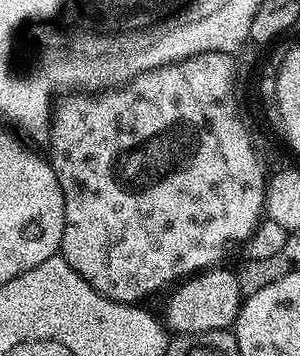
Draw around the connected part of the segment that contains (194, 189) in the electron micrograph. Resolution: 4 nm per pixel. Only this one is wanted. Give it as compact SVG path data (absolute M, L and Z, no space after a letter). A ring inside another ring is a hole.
M215 53L194 54L170 65L139 72L117 91L78 91L74 93L75 97L66 97L58 106L53 106L48 121L48 160L56 171L56 179L64 195L64 235L60 256L66 260L68 267L72 267L72 271L76 271L76 275L80 275L80 279L84 279L84 283L88 283L88 287L92 287L102 297L132 305L141 302L141 297L164 288L169 281L178 283L199 271L217 266L226 248L245 243L259 221L263 220L268 177L265 172L262 174L263 162L259 156L250 156L246 136L243 136L238 121L235 121L227 82L228 66L229 61Z

